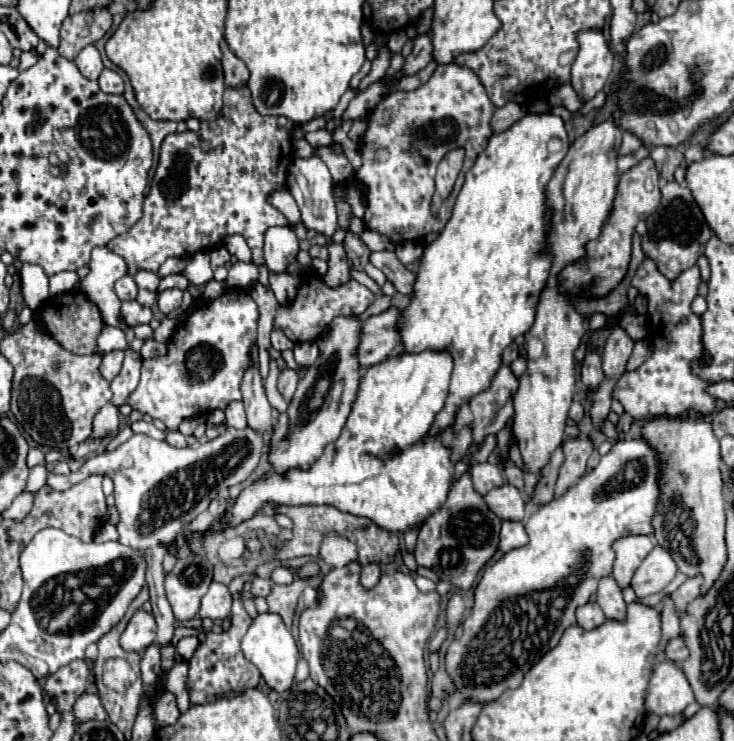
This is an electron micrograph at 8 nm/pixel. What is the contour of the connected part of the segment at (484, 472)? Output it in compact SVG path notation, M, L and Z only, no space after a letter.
M476 463L470 469L470 475L472 475L472 483L480 495L486 495L488 491L492 491L494 487L500 487L504 483L500 469L490 463Z

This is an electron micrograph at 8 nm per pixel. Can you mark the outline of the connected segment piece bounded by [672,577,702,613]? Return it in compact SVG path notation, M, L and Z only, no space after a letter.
M692 577L692 579L686 579L686 583L682 583L674 593L672 593L672 599L674 599L674 605L676 605L676 611L684 611L686 605L698 597L700 593L700 585L702 585L702 579L700 577Z

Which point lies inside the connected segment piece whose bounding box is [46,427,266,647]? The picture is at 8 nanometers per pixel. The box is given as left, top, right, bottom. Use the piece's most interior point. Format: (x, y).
(158, 488)

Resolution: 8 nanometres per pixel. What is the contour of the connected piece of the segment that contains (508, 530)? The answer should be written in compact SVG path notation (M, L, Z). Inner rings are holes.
M504 521L500 531L500 551L510 551L516 547L524 547L528 543L528 533L522 521Z

